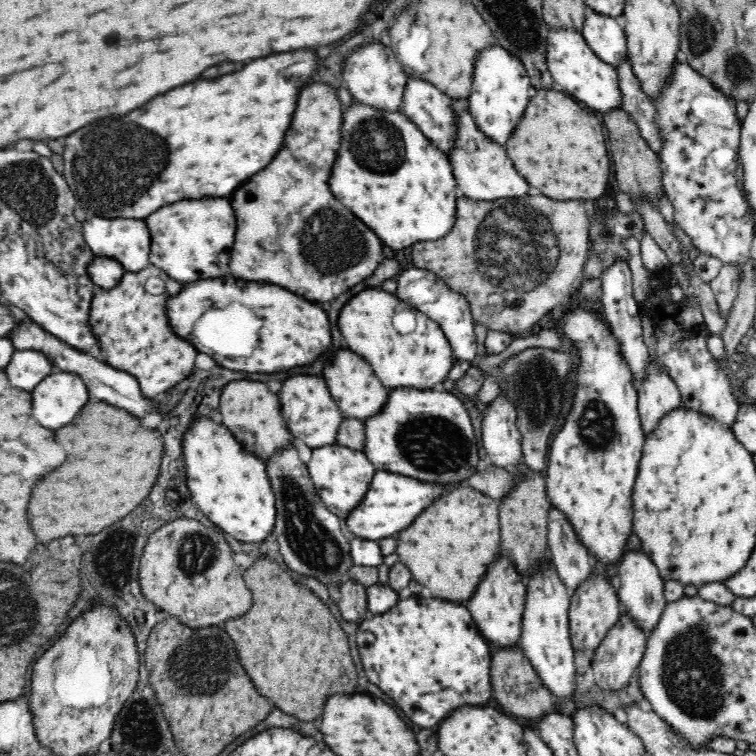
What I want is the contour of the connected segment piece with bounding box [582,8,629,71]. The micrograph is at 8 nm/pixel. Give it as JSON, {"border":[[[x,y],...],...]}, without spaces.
{"border":[[[587,8],[582,34],[592,52],[617,71],[629,58],[625,31],[615,19],[600,16]]]}

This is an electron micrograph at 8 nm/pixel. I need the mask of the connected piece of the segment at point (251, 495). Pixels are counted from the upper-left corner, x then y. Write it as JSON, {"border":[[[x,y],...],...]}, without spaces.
{"border":[[[210,420],[192,424],[184,438],[186,478],[194,504],[217,528],[244,544],[265,542],[275,528],[275,494],[266,464],[246,452],[234,436]]]}

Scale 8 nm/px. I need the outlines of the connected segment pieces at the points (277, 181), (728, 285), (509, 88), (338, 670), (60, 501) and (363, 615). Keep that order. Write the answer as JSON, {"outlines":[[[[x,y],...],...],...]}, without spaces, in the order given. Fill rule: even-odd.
{"outlines":[[[[322,84],[306,86],[300,94],[298,110],[284,140],[284,148],[268,168],[250,178],[248,186],[242,188],[240,194],[232,196],[232,206],[238,218],[236,244],[230,258],[232,276],[246,282],[278,284],[306,300],[330,302],[348,292],[352,286],[370,278],[384,262],[384,244],[380,238],[366,224],[362,224],[360,218],[344,208],[344,204],[340,204],[330,190],[330,172],[336,164],[344,124],[344,106],[336,94],[335,88],[332,90]]],[[[729,264],[723,265],[716,278],[709,282],[721,316],[728,316],[738,296],[739,282],[737,281],[737,268]]],[[[496,46],[478,54],[469,97],[469,114],[473,118],[476,130],[494,144],[499,144],[506,149],[508,140],[516,132],[526,112],[528,100],[530,100],[530,80],[518,58],[514,58],[512,54]]],[[[260,560],[250,570],[244,572],[244,582],[252,592],[252,610],[238,618],[224,624],[224,632],[234,640],[238,658],[248,672],[254,688],[260,696],[268,698],[278,706],[284,714],[294,716],[302,722],[319,722],[324,704],[334,694],[352,694],[356,688],[356,666],[348,652],[346,633],[338,626],[330,610],[312,596],[306,588],[298,585],[274,561]]],[[[106,402],[86,404],[76,420],[62,428],[62,434],[64,438],[60,438],[60,430],[56,430],[56,440],[64,446],[68,458],[58,470],[36,484],[28,506],[34,532],[44,544],[64,536],[96,534],[124,520],[156,486],[164,456],[164,440],[158,430],[146,430],[138,418]],[[114,418],[116,428],[112,426]],[[76,476],[82,480],[80,486],[74,486]]],[[[347,580],[340,586],[341,599],[337,603],[346,622],[359,625],[362,620],[370,620],[375,614],[368,609],[367,588]]]]}

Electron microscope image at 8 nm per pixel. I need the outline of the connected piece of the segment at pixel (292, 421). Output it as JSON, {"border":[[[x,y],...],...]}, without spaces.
{"border":[[[294,376],[286,380],[280,392],[280,402],[282,402],[284,418],[294,438],[302,440],[312,450],[337,444],[338,430],[345,418],[340,408],[336,406],[336,402],[332,400],[328,386],[322,378]]]}

